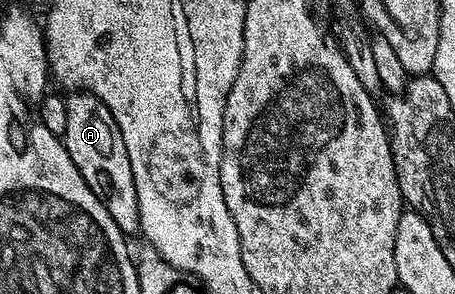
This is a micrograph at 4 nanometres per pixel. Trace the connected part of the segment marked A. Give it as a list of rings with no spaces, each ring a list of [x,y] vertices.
[[[74,91],[66,97],[68,127],[64,144],[76,171],[84,175],[84,183],[92,187],[96,199],[104,203],[112,223],[127,235],[137,234],[140,229],[140,203],[136,199],[136,179],[132,179],[132,163],[128,163],[128,147],[124,147],[124,135],[112,119],[112,111],[104,107],[96,95],[85,91]]]

